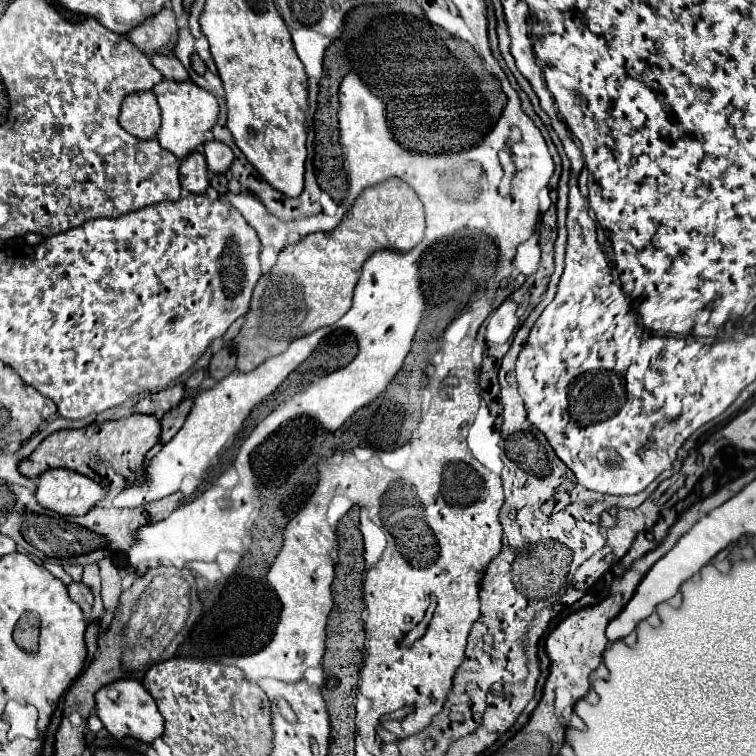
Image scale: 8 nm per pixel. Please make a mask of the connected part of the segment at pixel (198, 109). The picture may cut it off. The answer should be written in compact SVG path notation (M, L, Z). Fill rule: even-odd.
M163 80L153 88L153 92L157 96L161 110L161 126L157 132L157 140L165 150L173 152L177 158L185 158L189 152L195 152L197 146L201 146L207 140L205 134L213 128L219 114L217 100L211 92L199 88L191 80L187 82Z

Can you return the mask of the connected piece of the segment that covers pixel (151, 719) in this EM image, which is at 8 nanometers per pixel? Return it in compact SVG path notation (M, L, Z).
M121 678L111 682L109 686L103 686L97 692L97 716L105 724L111 736L135 736L147 744L151 744L155 738L163 734L163 716L157 710L155 700L147 692L147 688L135 680L135 678Z

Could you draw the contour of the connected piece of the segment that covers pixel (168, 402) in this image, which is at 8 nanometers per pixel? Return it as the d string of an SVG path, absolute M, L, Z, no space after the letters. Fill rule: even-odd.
M171 386L167 390L161 390L157 394L151 394L151 396L145 396L143 400L139 400L135 406L135 412L153 414L153 416L161 418L165 412L173 410L183 400L183 396L185 396L183 386Z

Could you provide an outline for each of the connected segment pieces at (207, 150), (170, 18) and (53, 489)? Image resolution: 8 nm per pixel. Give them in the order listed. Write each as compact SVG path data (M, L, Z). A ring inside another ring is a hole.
M207 140L207 144L203 144L203 154L207 158L209 170L215 174L227 172L231 166L231 160L233 160L231 148L219 140Z
M165 6L159 14L153 14L143 24L129 30L125 38L147 56L171 54L177 44L177 24L173 10Z
M53 468L39 476L35 496L43 508L61 516L83 516L105 498L105 490L83 474Z

